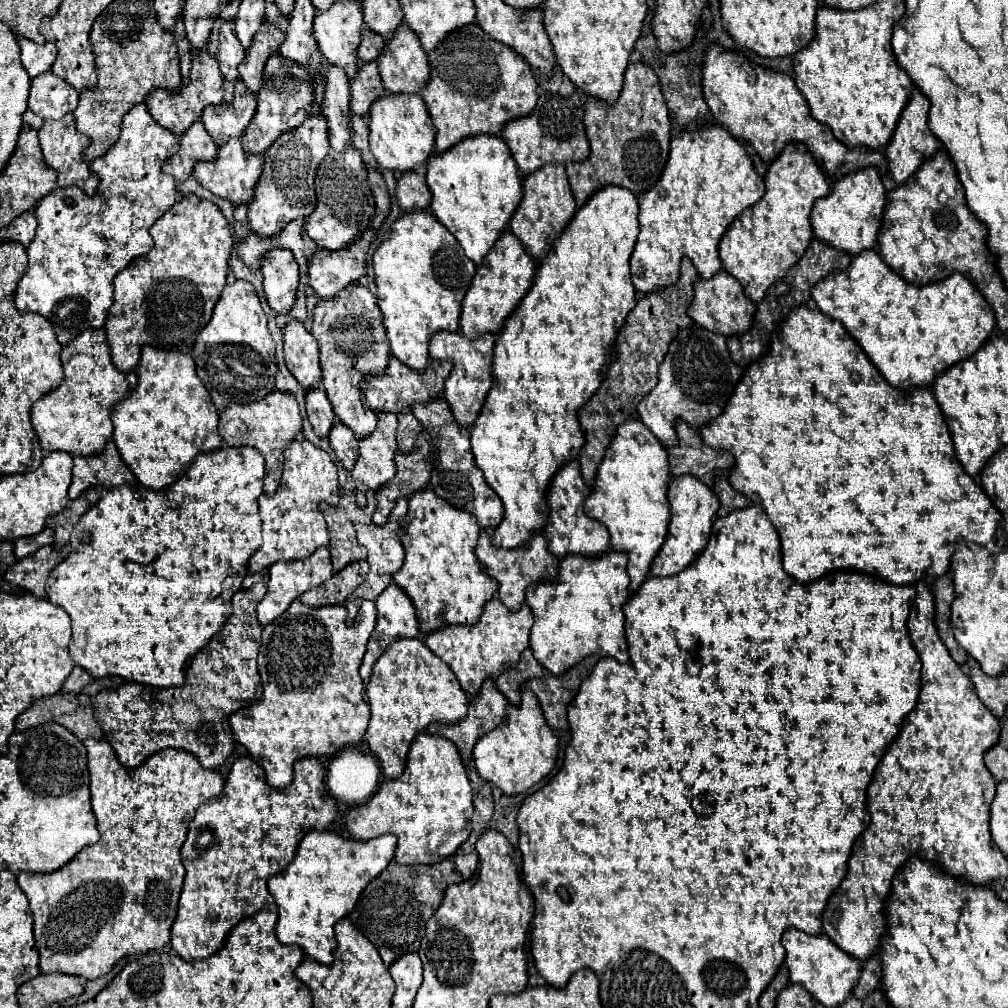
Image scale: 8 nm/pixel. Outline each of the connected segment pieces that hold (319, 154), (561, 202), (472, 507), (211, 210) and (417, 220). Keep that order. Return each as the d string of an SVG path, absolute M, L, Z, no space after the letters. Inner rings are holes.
M308 115L300 127L286 131L264 153L264 169L256 183L256 195L248 205L248 219L252 231L270 237L278 233L288 221L308 217L314 211L314 175L320 161L328 155L328 121L324 115Z
M548 163L548 165L540 167L538 171L526 175L522 179L522 193L524 193L522 201L520 201L516 213L510 219L510 231L522 241L522 245L526 247L526 251L532 257L542 259L550 251L552 241L566 227L568 219L572 219L572 215L576 213L574 195L570 191L564 165Z
M436 397L430 403L414 403L412 413L432 435L438 447L438 467L432 471L430 489L450 505L472 513L482 529L494 529L502 521L504 509L500 497L488 487L482 471L474 461L474 453L470 449L470 431L456 423L452 409L448 407L448 401L444 397Z
M192 193L184 195L154 223L154 227L150 227L150 235L154 239L154 247L146 255L134 259L114 277L114 303L108 311L104 329L112 351L112 363L120 371L132 371L138 365L140 349L144 345L192 353L194 341L208 325L220 291L226 285L228 257L234 245L234 237L226 217L212 201L200 199Z
M426 209L406 213L396 223L392 223L390 235L378 245L372 257L372 265L378 307L384 317L384 327L392 347L392 355L398 357L410 369L424 371L428 365L428 341L432 333L440 329L458 331L462 299L468 291L472 275L476 273L476 265L472 263L472 259L464 255L456 237L442 223L438 223L436 217Z

